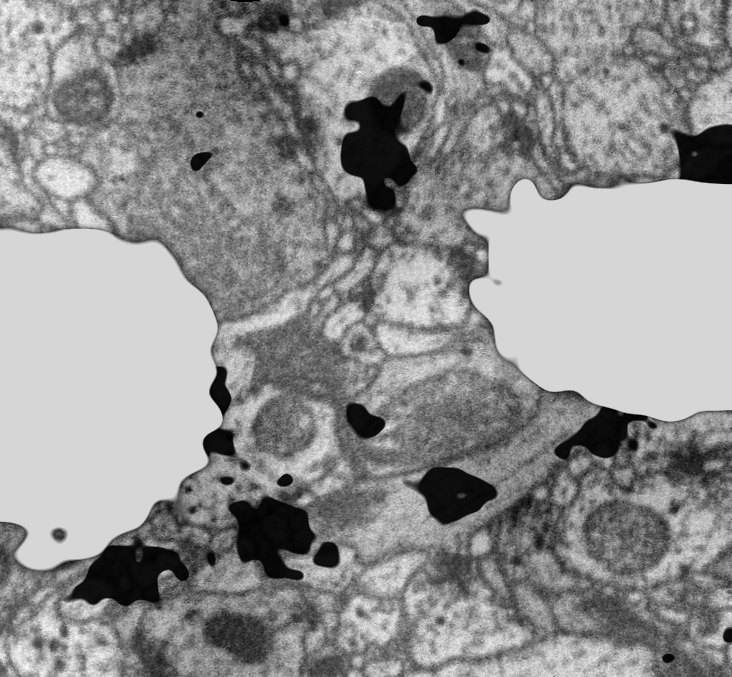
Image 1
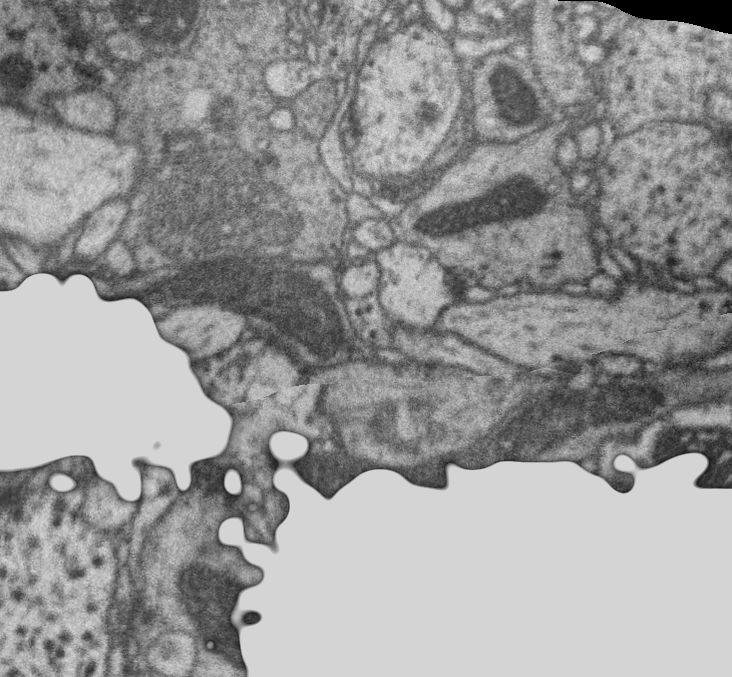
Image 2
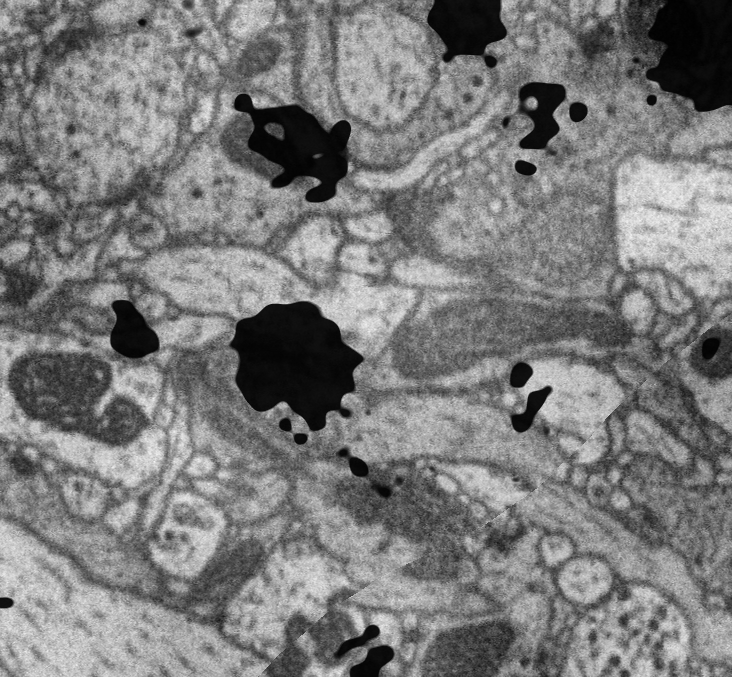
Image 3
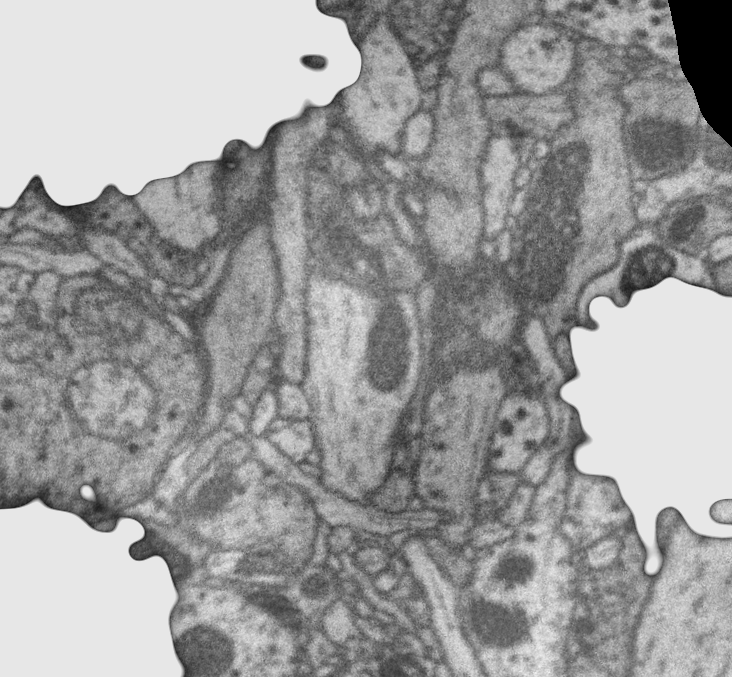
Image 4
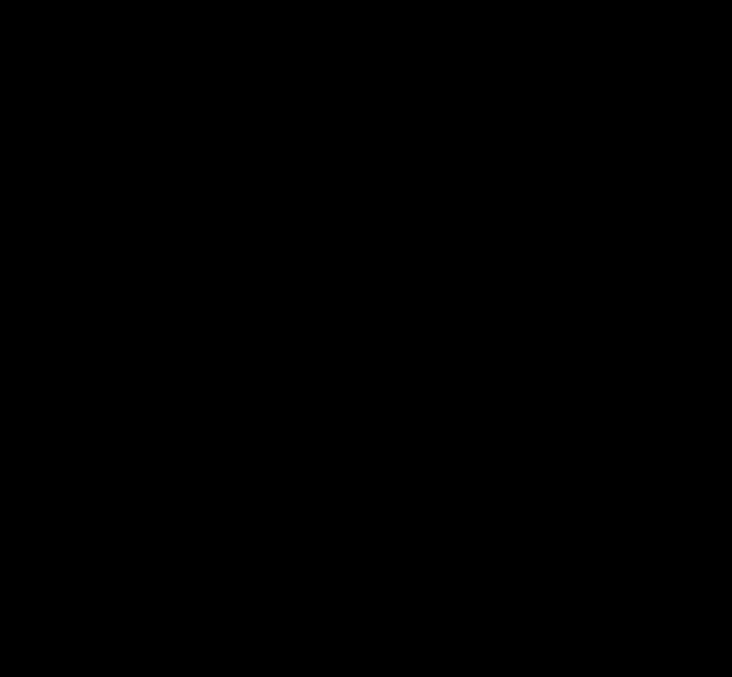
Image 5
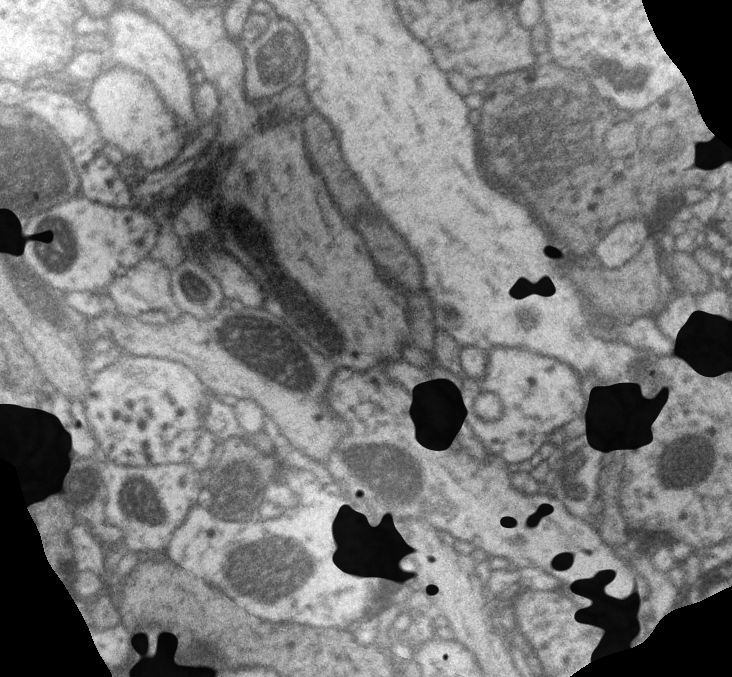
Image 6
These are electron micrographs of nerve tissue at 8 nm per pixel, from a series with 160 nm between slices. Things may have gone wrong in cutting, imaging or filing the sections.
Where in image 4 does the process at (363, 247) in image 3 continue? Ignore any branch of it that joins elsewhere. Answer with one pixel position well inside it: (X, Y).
(293, 405)

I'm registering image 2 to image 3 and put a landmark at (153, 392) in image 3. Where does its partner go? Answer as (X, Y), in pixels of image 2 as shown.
(592, 439)

